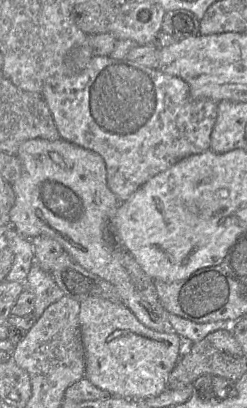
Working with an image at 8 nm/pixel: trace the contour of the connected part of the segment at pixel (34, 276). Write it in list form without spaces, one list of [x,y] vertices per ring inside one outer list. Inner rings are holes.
[[[34,263],[25,280],[25,285],[35,295],[34,315],[38,319],[45,309],[65,294],[58,287],[52,275]]]

